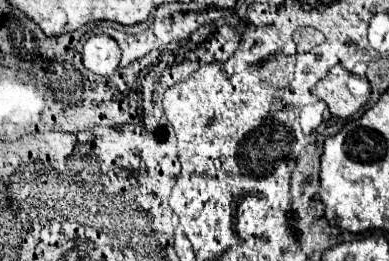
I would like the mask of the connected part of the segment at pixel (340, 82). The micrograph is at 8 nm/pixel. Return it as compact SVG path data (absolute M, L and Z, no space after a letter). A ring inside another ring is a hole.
M335 66L323 80L317 82L315 96L329 106L333 116L349 118L371 96L371 84L367 78L359 78L343 66Z

